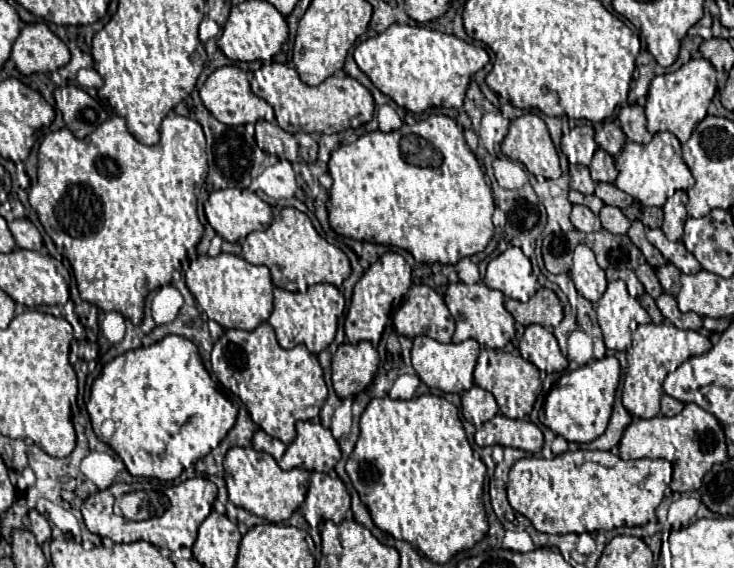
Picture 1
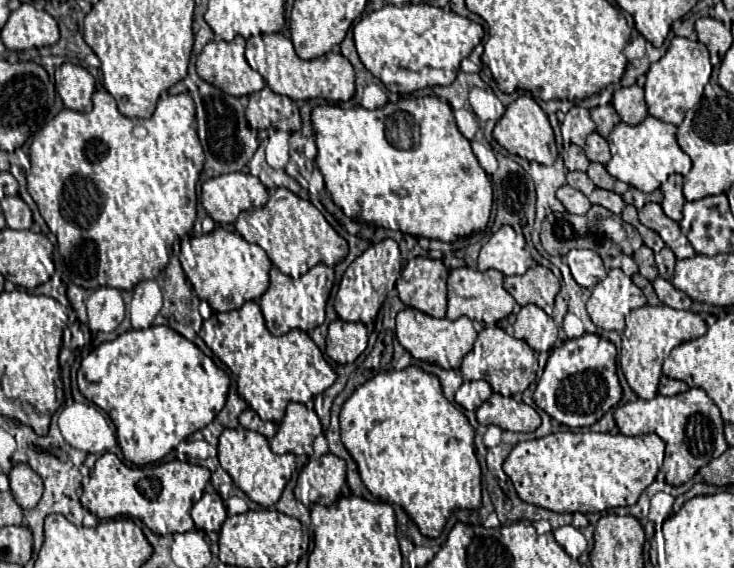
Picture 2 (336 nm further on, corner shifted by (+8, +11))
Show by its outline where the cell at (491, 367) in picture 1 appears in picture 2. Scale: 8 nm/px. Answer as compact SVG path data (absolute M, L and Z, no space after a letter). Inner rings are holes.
M484 328L476 338L474 348L464 356L460 372L464 380L488 380L494 392L502 396L514 396L522 394L536 380L534 362L534 352L524 340L516 340L500 328Z

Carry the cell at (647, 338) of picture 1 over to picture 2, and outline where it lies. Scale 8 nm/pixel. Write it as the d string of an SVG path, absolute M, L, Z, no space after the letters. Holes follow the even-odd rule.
M664 304L660 306L642 306L626 318L626 328L622 334L622 356L620 368L630 384L630 388L638 394L638 398L652 400L658 394L658 380L662 374L662 362L670 354L672 348L682 342L700 338L706 334L706 322L690 312L690 310L674 310Z

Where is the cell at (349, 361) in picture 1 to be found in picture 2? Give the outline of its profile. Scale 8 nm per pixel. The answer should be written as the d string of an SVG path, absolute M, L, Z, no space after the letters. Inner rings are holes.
M336 320L328 326L326 354L336 364L350 364L366 350L366 342L368 342L368 330L364 324Z

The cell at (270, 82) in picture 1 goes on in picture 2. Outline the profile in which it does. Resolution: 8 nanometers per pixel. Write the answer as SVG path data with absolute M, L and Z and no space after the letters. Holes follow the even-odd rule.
M264 34L246 40L246 60L266 80L274 94L290 96L290 100L324 98L328 102L348 102L356 92L356 74L352 64L336 52L328 52L316 60L300 60L284 34Z

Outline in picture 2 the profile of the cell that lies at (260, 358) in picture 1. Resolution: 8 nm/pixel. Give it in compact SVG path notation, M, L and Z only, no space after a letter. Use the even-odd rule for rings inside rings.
M246 302L240 310L213 313L212 318L203 322L200 338L214 352L214 356L218 356L230 368L230 372L232 372L232 376L236 378L236 384L238 384L238 394L252 406L252 410L256 410L256 414L262 420L280 422L288 402L306 404L314 396L322 394L326 388L330 388L336 380L334 370L324 360L322 352L318 350L318 346L310 340L310 336L306 332L290 330L284 336L272 336L268 332L268 328L264 326L264 316L262 316L262 310L256 302Z

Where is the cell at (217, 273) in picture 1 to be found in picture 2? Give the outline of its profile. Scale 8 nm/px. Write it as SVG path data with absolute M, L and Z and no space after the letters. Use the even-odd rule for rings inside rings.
M216 228L210 234L185 238L181 242L179 260L198 298L206 300L216 312L240 308L250 300L258 302L260 296L268 290L268 272L272 268L272 262L260 246L246 242L236 232Z

